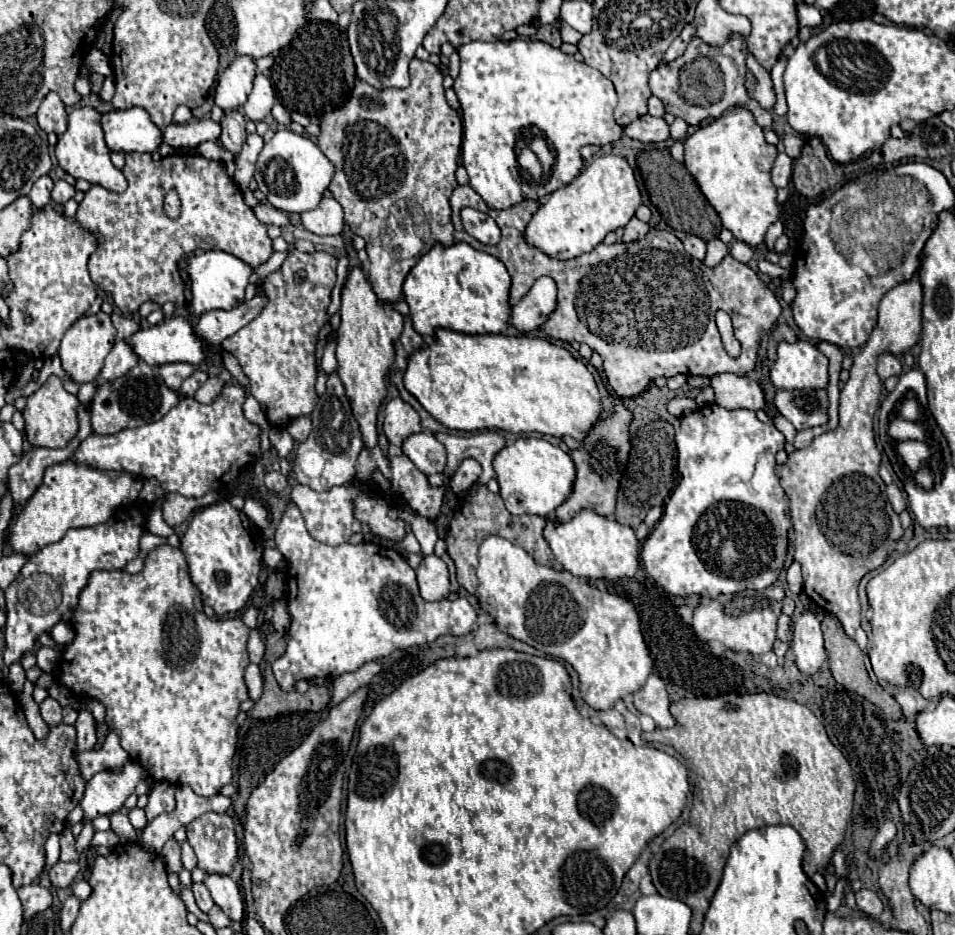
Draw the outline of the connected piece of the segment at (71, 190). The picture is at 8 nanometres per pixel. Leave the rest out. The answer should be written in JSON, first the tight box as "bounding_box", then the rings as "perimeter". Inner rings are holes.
{"bounding_box":[51,181,75,205],"perimeter":[[[55,181],[55,187],[51,191],[51,197],[57,205],[65,205],[71,197],[75,197],[75,187],[67,181]]]}

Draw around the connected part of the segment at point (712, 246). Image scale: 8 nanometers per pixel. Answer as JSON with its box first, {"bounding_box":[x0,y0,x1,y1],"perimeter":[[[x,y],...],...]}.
{"bounding_box":[703,237,729,267],"perimeter":[[[717,237],[717,239],[711,239],[711,241],[707,243],[707,255],[705,255],[703,263],[709,265],[709,267],[715,267],[727,253],[729,253],[729,247],[727,247],[719,237]]]}

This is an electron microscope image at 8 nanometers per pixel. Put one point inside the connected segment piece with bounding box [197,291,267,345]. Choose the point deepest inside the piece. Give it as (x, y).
(215, 325)

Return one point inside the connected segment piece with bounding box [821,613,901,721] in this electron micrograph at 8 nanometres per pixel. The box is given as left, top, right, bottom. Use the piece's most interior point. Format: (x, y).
(845, 659)

